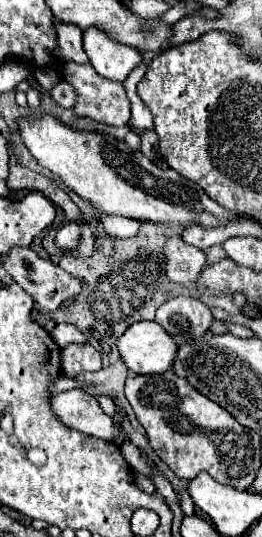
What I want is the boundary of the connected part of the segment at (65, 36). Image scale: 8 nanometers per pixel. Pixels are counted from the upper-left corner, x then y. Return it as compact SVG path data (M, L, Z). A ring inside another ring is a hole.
M60 20L54 22L54 30L56 30L54 54L66 62L88 64L88 56L82 50L82 30L78 26L72 26Z

